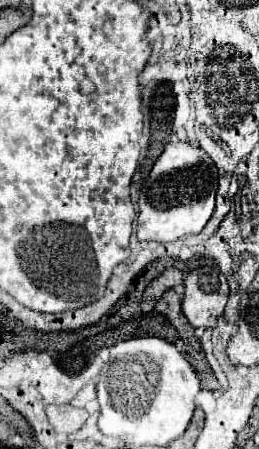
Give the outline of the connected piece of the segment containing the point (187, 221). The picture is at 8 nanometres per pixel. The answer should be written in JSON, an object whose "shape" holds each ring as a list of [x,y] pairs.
{"shape":[[[186,142],[166,144],[162,156],[156,160],[142,184],[142,194],[138,200],[138,240],[174,242],[182,236],[198,234],[198,228],[204,228],[214,212],[216,188],[218,170],[204,150]]]}

